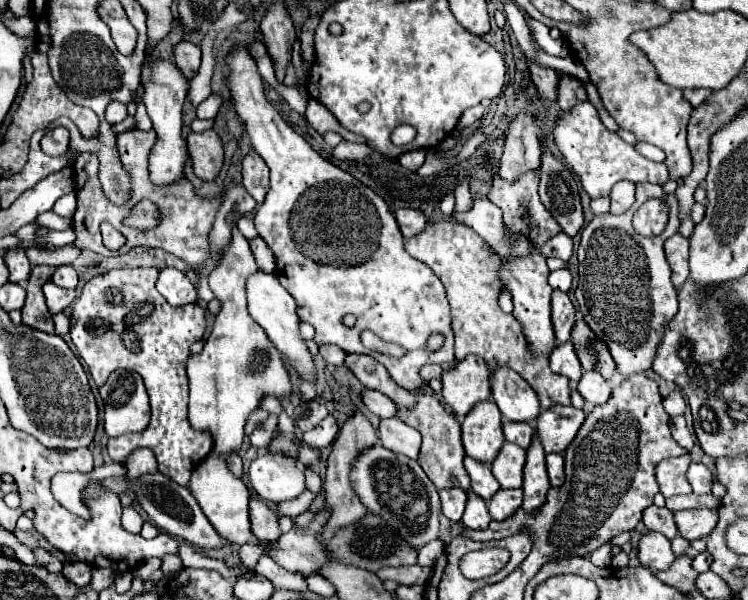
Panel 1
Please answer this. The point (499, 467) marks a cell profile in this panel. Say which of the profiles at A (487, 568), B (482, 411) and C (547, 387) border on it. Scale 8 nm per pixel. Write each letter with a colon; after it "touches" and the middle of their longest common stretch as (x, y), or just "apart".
A: apart
B: touches (498, 452)
C: apart

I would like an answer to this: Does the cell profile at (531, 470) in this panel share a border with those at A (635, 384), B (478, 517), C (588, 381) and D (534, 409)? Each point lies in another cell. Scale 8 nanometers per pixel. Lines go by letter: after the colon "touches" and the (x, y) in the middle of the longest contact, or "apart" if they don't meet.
A: touches (540, 507)
B: apart
C: apart
D: apart

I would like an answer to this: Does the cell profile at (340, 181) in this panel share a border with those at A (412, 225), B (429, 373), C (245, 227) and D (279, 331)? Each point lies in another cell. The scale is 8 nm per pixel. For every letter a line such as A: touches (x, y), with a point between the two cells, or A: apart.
A: touches (398, 226)
B: touches (427, 364)
C: touches (255, 227)
D: touches (290, 295)

